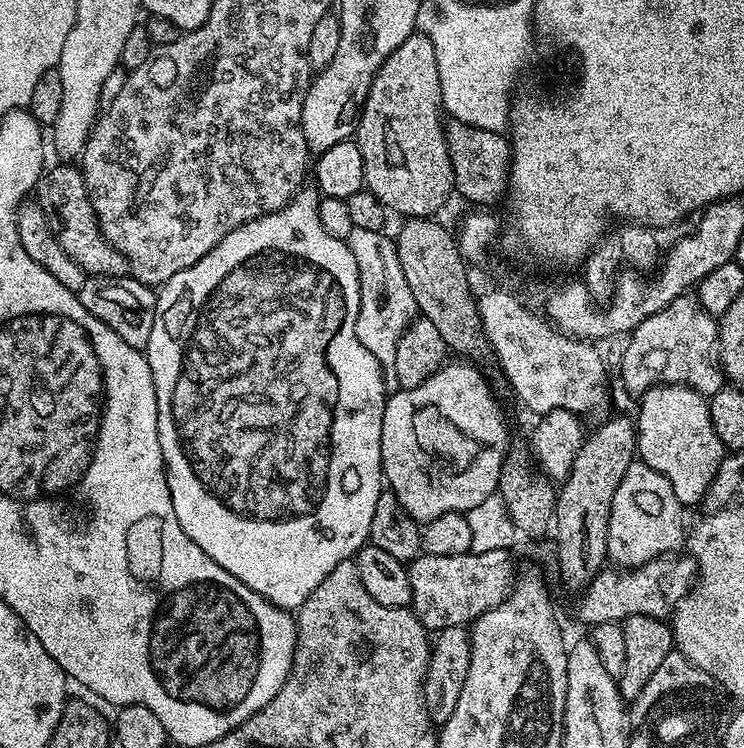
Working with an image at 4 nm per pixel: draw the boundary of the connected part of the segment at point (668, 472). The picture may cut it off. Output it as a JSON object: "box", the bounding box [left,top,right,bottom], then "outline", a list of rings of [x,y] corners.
{"box":[634,384,726,505],"outline":[[[654,384],[639,397],[638,404],[640,413],[635,413],[634,423],[639,463],[658,470],[674,486],[680,504],[699,505],[726,455],[724,443],[712,425],[708,400],[681,384]]]}

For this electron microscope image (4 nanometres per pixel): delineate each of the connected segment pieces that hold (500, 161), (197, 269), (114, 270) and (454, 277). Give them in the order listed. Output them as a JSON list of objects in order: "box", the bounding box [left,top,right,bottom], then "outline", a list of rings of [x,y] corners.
[{"box":[444,119,512,206],"outline":[[[449,119],[444,129],[448,143],[452,182],[472,206],[492,206],[505,199],[508,191],[508,171],[512,165],[512,145],[507,135],[471,128],[458,120]]]},{"box":[146,186,390,610],"outline":[[[305,186],[292,197],[292,201],[285,208],[280,208],[278,211],[265,216],[259,216],[257,220],[251,220],[242,226],[233,228],[222,242],[218,242],[218,246],[214,246],[214,250],[210,250],[210,254],[206,254],[198,262],[194,262],[194,266],[190,266],[186,270],[178,270],[178,274],[174,274],[174,278],[167,280],[159,289],[156,298],[156,313],[154,314],[154,330],[150,330],[150,342],[146,349],[150,374],[154,378],[154,390],[158,398],[158,442],[162,446],[164,469],[170,486],[170,498],[174,502],[174,514],[178,514],[178,526],[182,526],[182,530],[186,530],[186,534],[191,540],[198,542],[198,546],[202,546],[202,550],[206,550],[206,554],[210,554],[210,558],[214,562],[218,562],[218,566],[222,566],[222,570],[234,574],[234,578],[238,578],[246,586],[250,586],[250,590],[264,596],[271,604],[276,605],[281,610],[300,609],[306,602],[306,598],[310,598],[310,594],[314,590],[318,590],[322,578],[326,578],[326,574],[330,574],[330,570],[334,570],[334,566],[338,566],[338,562],[353,559],[356,553],[369,543],[368,531],[370,530],[370,522],[374,518],[374,505],[378,503],[382,485],[385,483],[384,467],[382,466],[382,418],[386,410],[390,388],[384,382],[384,369],[380,367],[378,358],[374,358],[374,354],[370,354],[370,350],[366,350],[366,346],[362,346],[362,342],[358,342],[358,334],[356,333],[358,314],[360,313],[358,262],[354,258],[354,254],[350,254],[347,240],[334,238],[334,234],[330,234],[327,232],[326,226],[322,226],[322,222],[318,218],[320,202],[321,197],[311,187]]]},{"box":[34,162,130,276],"outline":[[[56,162],[41,176],[34,192],[38,197],[40,209],[46,214],[46,222],[50,222],[50,230],[54,238],[58,238],[58,246],[82,266],[87,276],[127,276],[130,269],[126,258],[110,246],[110,242],[102,234],[100,220],[94,214],[94,206],[88,197],[84,173],[72,162]]]},{"box":[394,218,492,366],"outline":[[[408,218],[403,221],[400,233],[394,236],[402,274],[406,274],[406,282],[410,282],[417,313],[434,322],[448,349],[477,366],[492,364],[492,344],[484,333],[477,297],[474,292],[472,296],[472,288],[468,285],[469,265],[460,257],[456,236],[448,233],[438,221],[436,218]]]}]

